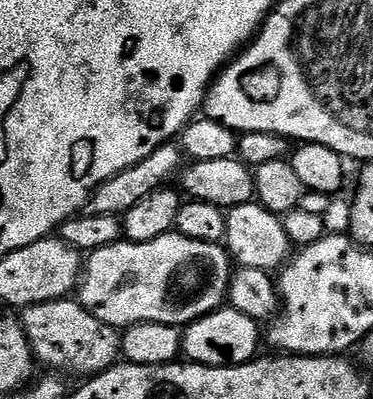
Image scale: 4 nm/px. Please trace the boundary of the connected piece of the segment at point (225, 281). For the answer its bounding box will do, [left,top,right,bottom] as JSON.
[79,232,234,328]

